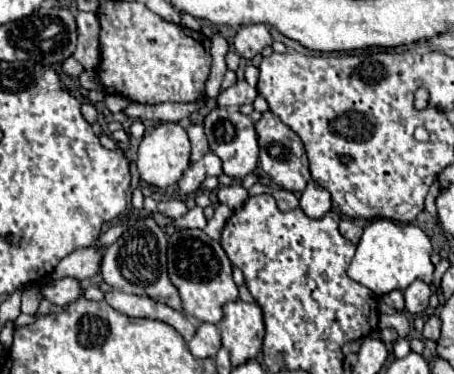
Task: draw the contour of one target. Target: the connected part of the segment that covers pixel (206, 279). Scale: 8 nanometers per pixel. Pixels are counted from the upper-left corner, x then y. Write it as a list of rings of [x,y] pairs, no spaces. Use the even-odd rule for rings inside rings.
[[[175,229],[169,233],[167,273],[179,291],[183,313],[189,319],[217,325],[223,319],[223,305],[239,299],[227,253],[201,229]]]

